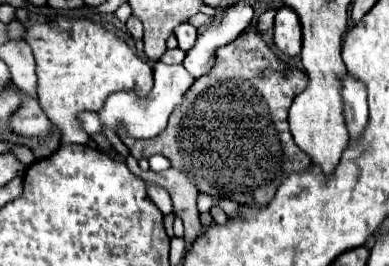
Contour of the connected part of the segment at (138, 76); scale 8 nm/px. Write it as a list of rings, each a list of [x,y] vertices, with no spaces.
[[[57,16],[51,22],[31,26],[25,40],[33,48],[39,70],[39,104],[47,118],[61,130],[61,145],[88,143],[88,134],[77,128],[79,112],[99,112],[107,96],[119,90],[141,90],[147,94],[153,88],[151,66],[141,60],[115,32],[93,24],[87,18]]]

